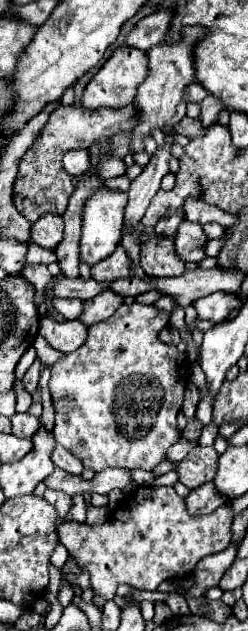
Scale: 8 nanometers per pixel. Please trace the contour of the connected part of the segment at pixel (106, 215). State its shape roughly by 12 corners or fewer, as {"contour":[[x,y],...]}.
{"contour":[[101,188],[83,210],[81,264],[121,242],[125,192]]}

